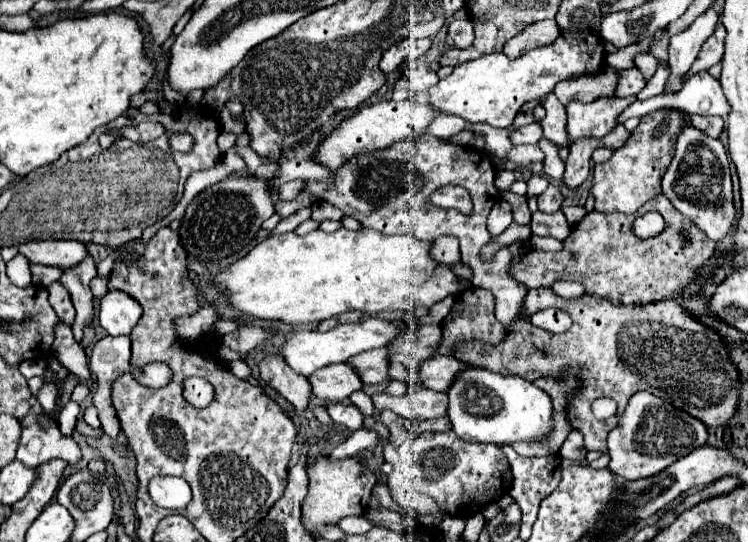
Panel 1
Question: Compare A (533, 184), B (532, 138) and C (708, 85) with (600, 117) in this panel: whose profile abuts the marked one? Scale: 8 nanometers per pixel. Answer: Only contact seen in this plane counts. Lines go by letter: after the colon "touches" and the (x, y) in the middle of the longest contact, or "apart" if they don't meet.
A: apart
B: apart
C: touches (623, 111)

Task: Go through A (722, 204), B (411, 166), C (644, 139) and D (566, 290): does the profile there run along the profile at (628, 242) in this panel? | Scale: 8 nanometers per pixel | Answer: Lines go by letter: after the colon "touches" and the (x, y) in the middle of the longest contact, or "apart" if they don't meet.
A: touches (688, 218)
B: touches (514, 277)
C: touches (627, 213)
D: touches (572, 279)

